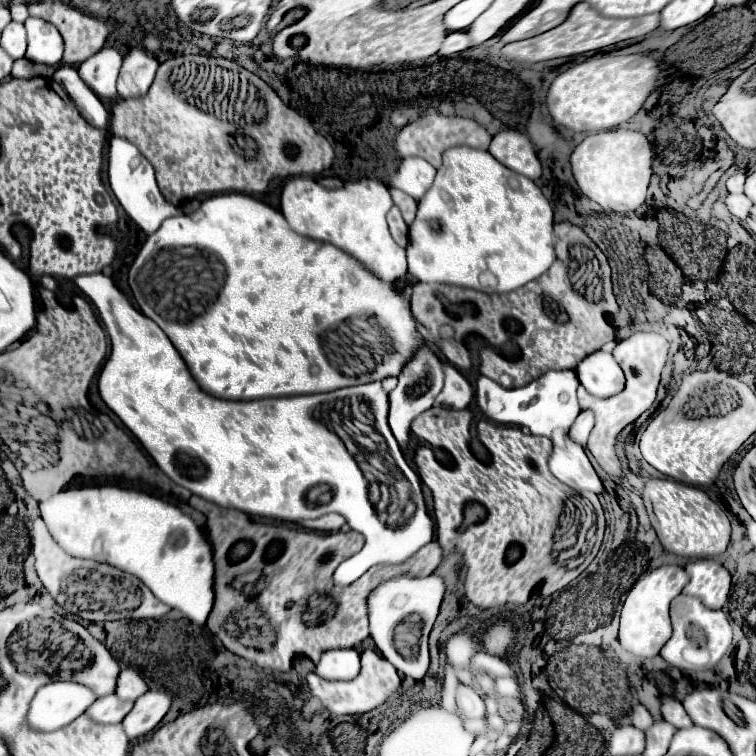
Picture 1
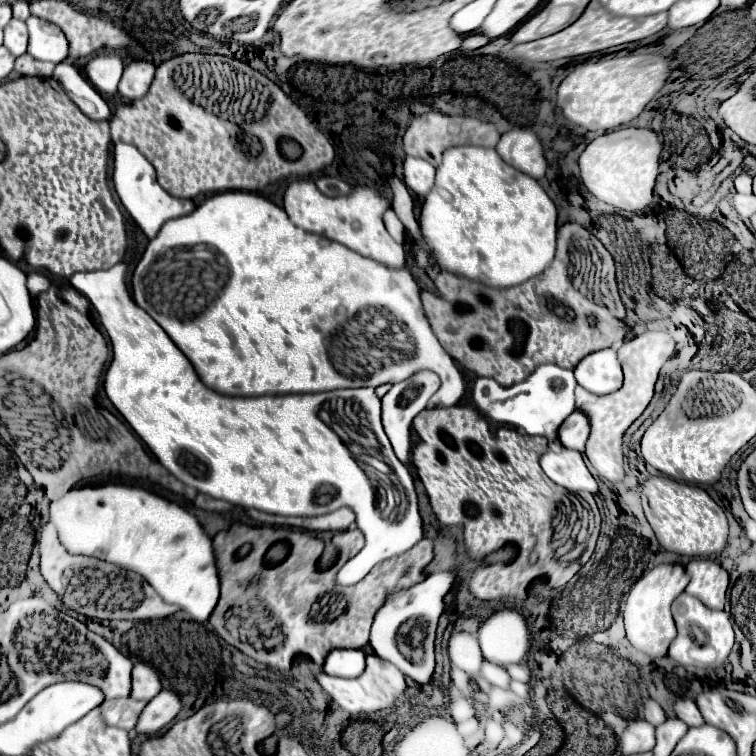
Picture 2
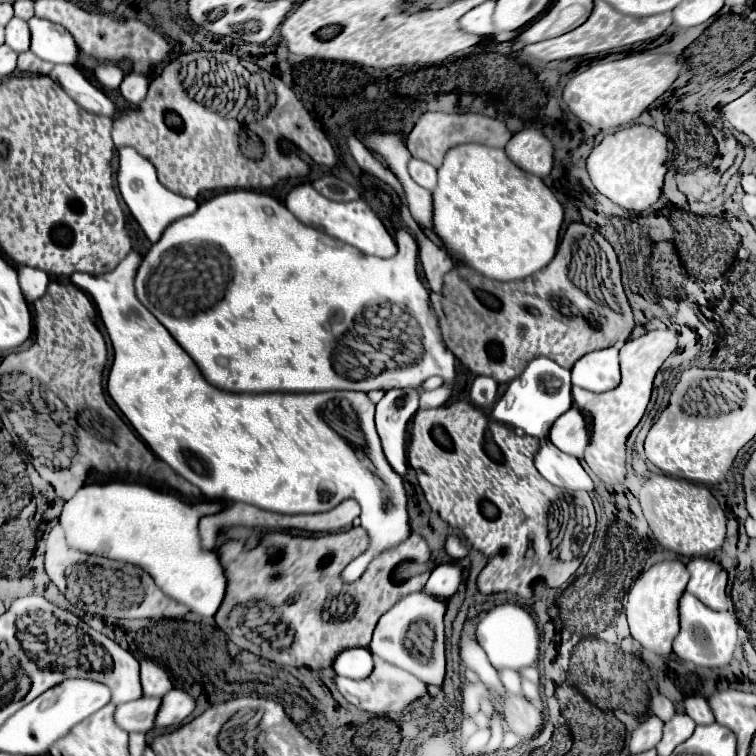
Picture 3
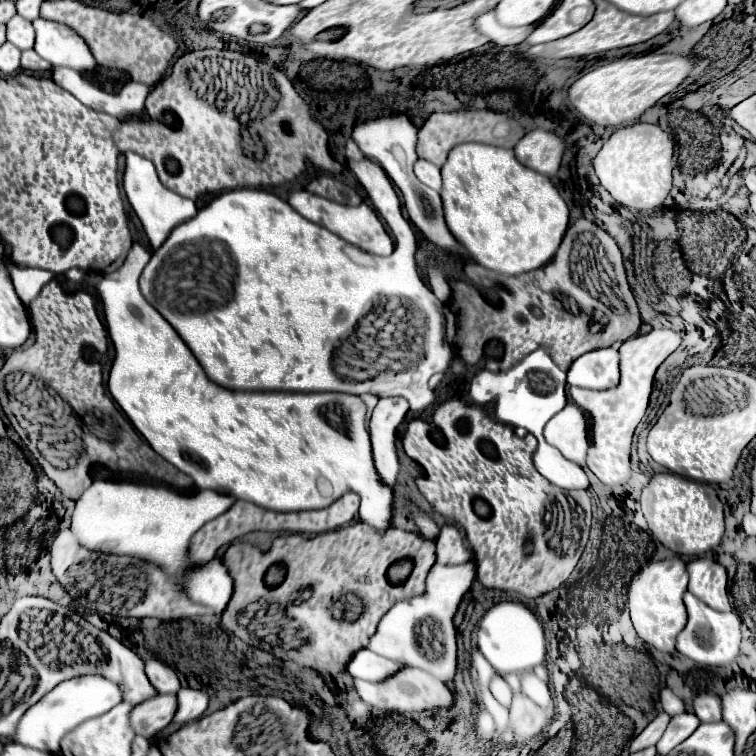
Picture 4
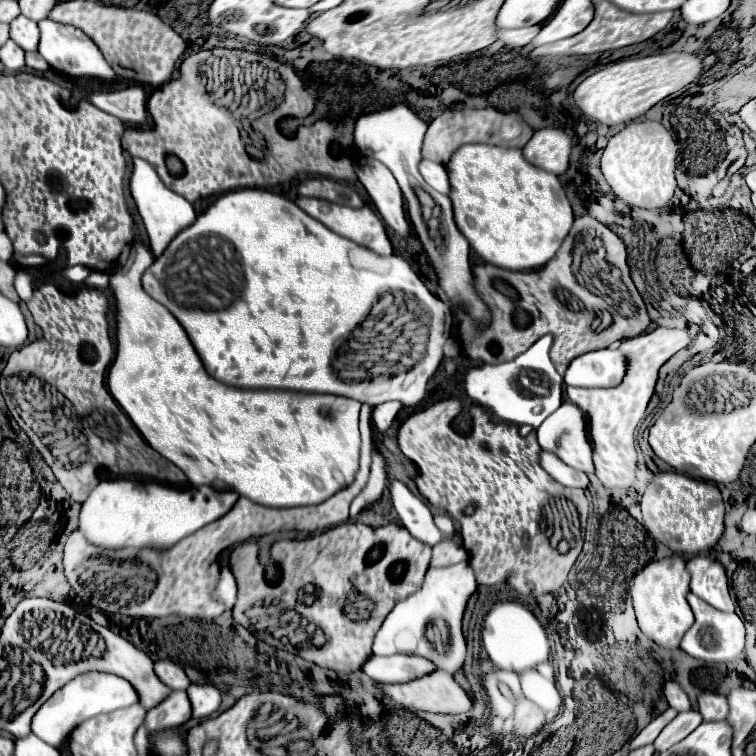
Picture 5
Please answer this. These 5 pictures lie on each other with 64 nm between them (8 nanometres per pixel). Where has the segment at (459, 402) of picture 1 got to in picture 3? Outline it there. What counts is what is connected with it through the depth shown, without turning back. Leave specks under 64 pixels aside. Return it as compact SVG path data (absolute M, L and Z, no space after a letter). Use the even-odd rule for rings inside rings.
M230 190L230 192L220 192L212 200L204 202L192 216L180 218L174 224L170 224L170 228L166 228L166 232L150 248L150 252L146 254L146 258L138 270L136 294L138 294L140 302L168 328L168 332L176 338L176 342L192 356L192 360L202 370L204 378L220 390L254 392L254 394L258 394L258 392L326 392L326 390L358 390L358 392L384 390L384 392L388 392L392 388L416 388L418 390L426 378L438 374L444 378L440 392L420 390L420 410L426 410L426 408L438 408L444 402L448 402L452 388L454 388L454 380L456 380L456 370L454 370L456 358L450 350L446 350L446 344L442 342L438 316L432 310L430 292L424 288L424 284L418 278L416 260L418 260L418 244L416 244L414 236L404 226L400 226L400 246L398 246L396 256L374 258L374 256L366 256L366 254L358 252L356 248L328 236L324 230L318 230L318 228L312 228L312 226L298 222L282 202L278 202L276 198L272 198L268 194L254 192L254 190ZM378 298L392 302L392 304L398 304L400 308L408 310L410 316L418 320L418 326L416 326L418 334L416 336L390 336L390 346L382 346L382 350L376 350L368 356L364 356L364 354L358 356L356 352L348 350L348 344L344 342L344 334L352 328L354 318L360 316L366 306L376 304Z

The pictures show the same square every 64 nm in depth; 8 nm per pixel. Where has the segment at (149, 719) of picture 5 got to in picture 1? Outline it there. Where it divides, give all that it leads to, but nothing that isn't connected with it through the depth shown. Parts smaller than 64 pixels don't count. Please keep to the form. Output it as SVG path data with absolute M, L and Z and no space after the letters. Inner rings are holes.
M104 696L104 698L98 698L86 710L86 714L100 724L122 724L124 716L132 710L132 704L134 702L120 700L118 696Z

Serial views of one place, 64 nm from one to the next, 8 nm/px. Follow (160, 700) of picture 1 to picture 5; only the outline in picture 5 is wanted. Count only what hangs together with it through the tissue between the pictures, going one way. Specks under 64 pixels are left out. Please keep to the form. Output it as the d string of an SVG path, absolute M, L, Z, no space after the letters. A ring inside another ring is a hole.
M192 684L188 694L194 708L194 718L208 718L220 708L224 690L214 684Z

